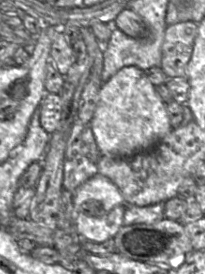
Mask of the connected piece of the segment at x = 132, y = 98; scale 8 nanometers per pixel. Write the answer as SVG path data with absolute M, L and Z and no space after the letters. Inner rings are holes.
M121 68L99 91L99 100L90 126L101 155L128 158L153 149L173 128L166 104L144 70Z

